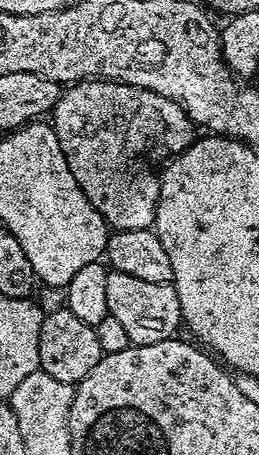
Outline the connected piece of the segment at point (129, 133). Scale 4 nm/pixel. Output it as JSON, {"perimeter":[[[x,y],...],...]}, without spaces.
{"perimeter":[[[85,80],[71,83],[61,93],[51,115],[50,125],[56,131],[58,144],[66,156],[70,172],[74,172],[74,180],[78,180],[86,200],[94,204],[96,211],[104,217],[113,231],[146,230],[155,223],[162,178],[159,173],[152,171],[148,158],[156,162],[159,158],[167,159],[181,154],[194,141],[194,123],[179,102],[125,82]]]}

